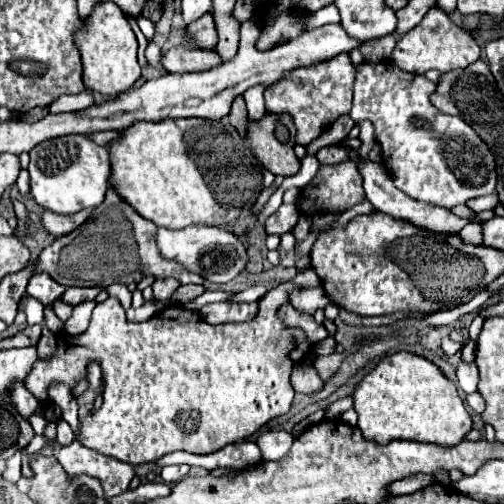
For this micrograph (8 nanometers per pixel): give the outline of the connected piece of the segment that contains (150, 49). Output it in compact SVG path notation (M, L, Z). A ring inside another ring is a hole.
M150 42L145 50L145 57L152 68L164 70L160 63L161 49L153 42Z

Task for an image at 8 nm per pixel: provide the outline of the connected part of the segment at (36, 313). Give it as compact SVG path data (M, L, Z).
M24 297L20 301L20 309L26 311L26 317L28 317L28 325L34 325L34 323L44 323L44 305L32 297Z

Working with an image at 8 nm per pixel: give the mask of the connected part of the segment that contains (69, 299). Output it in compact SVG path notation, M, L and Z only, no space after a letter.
M70 287L64 291L64 295L60 299L66 301L68 305L78 305L86 299L96 299L98 293L100 293L98 287Z

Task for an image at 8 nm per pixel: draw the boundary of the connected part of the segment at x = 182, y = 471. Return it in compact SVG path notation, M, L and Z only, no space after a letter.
M166 465L166 467L162 469L162 479L164 479L166 483L174 485L174 483L182 481L182 479L188 475L188 471L190 471L190 465Z

